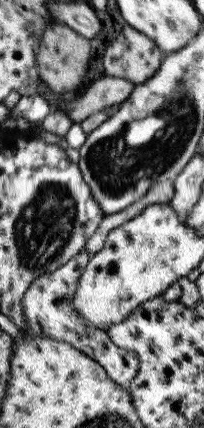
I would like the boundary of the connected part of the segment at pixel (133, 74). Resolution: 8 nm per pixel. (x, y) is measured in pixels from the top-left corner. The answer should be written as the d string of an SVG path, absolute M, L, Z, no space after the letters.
M126 24L103 54L103 73L136 84L150 78L163 58L150 38Z

